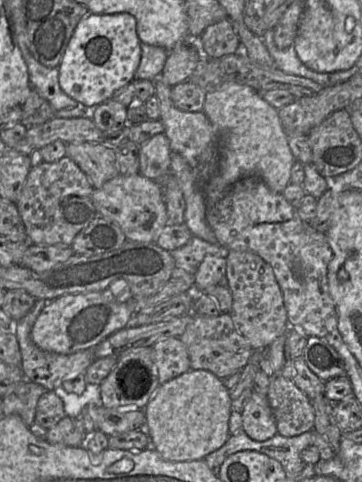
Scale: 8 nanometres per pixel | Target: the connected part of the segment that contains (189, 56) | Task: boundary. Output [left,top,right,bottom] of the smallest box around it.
[161,43,199,87]

